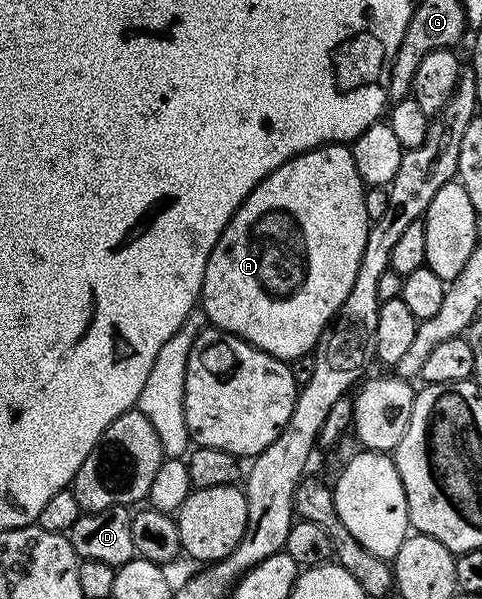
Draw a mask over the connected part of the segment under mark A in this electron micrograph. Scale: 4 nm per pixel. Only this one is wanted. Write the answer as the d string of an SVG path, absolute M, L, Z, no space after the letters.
M344 144L320 146L317 150L308 150L305 154L294 156L274 172L270 172L270 176L261 180L254 188L254 192L250 192L250 196L246 196L246 200L237 208L232 219L226 224L218 244L214 244L214 248L210 252L199 301L205 319L215 329L225 330L234 336L244 338L252 346L258 347L262 352L275 358L291 360L300 358L304 354L312 354L326 324L338 312L342 300L346 300L346 296L350 296L350 288L354 288L354 276L358 276L358 264L362 260L362 248L366 248L366 236L370 225L364 203L365 189L363 180L358 176L358 168L354 168L352 151Z

